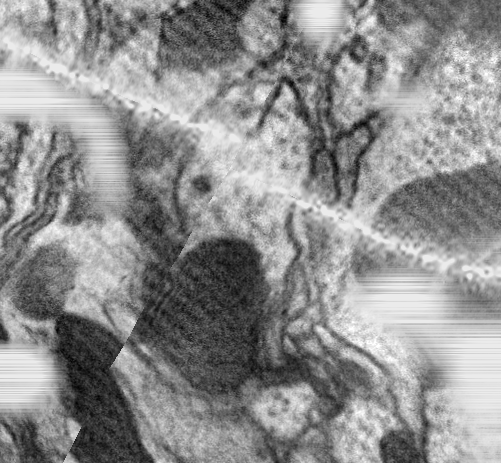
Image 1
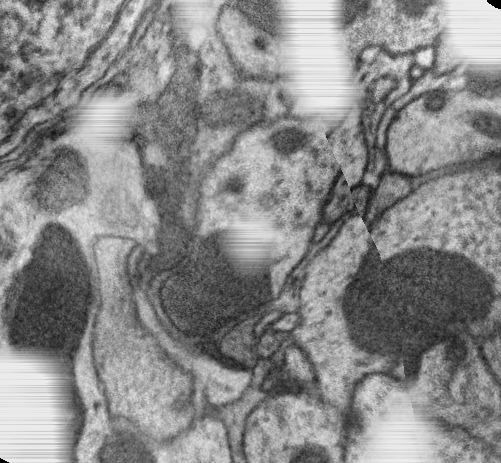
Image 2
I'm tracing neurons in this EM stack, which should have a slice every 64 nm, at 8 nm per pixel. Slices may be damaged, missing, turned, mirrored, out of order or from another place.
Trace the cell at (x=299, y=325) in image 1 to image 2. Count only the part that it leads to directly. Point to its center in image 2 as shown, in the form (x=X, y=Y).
(x=287, y=322)

